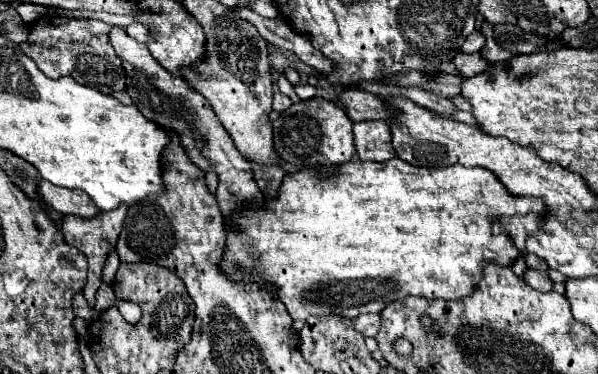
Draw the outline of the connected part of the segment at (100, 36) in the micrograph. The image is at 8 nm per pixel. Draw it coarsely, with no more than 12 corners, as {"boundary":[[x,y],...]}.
{"boundary":[[37,20],[23,52],[49,78],[125,90],[111,24]]}

